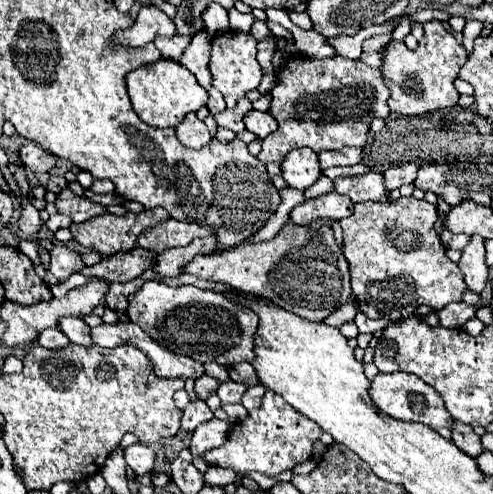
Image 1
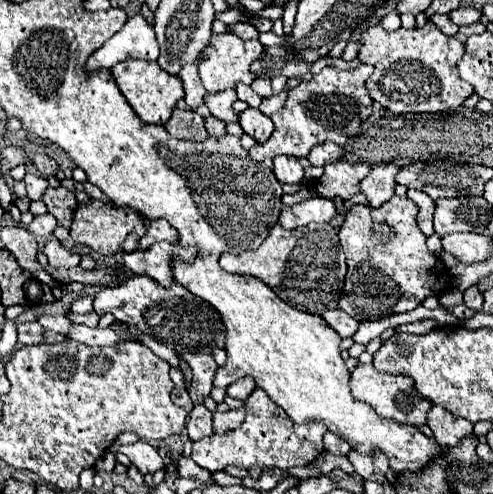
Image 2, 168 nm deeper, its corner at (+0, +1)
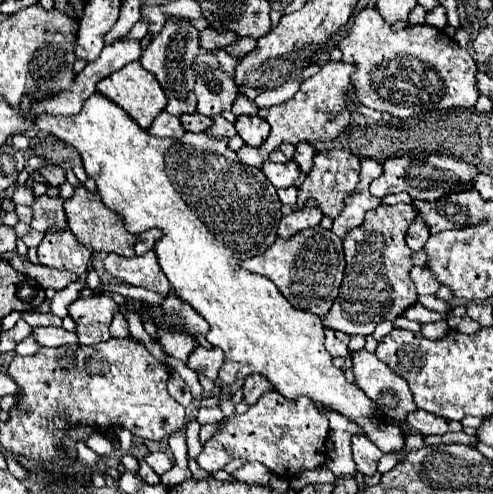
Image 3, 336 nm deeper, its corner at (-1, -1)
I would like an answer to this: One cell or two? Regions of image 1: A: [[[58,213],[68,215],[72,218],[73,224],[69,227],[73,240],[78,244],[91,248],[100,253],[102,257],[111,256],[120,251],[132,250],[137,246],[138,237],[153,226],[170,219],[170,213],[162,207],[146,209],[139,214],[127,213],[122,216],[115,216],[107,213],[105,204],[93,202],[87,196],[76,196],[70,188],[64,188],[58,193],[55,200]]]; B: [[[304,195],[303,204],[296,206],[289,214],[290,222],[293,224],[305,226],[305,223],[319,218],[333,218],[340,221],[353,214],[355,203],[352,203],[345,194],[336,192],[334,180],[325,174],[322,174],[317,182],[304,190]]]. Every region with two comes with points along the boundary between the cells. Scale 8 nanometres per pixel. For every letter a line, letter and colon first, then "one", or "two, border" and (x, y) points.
A: two, border (107, 213), (101, 213), (86, 221), (73, 223)
B: two, border (333, 189), (319, 194), (305, 200)

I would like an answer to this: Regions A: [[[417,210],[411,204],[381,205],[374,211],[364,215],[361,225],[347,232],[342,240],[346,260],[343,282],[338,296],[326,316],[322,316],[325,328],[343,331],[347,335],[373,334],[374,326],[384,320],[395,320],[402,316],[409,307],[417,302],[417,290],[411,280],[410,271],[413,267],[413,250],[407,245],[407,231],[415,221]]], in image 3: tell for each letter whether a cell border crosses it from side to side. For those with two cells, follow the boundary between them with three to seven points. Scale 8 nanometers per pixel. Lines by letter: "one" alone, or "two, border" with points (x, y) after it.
A: one

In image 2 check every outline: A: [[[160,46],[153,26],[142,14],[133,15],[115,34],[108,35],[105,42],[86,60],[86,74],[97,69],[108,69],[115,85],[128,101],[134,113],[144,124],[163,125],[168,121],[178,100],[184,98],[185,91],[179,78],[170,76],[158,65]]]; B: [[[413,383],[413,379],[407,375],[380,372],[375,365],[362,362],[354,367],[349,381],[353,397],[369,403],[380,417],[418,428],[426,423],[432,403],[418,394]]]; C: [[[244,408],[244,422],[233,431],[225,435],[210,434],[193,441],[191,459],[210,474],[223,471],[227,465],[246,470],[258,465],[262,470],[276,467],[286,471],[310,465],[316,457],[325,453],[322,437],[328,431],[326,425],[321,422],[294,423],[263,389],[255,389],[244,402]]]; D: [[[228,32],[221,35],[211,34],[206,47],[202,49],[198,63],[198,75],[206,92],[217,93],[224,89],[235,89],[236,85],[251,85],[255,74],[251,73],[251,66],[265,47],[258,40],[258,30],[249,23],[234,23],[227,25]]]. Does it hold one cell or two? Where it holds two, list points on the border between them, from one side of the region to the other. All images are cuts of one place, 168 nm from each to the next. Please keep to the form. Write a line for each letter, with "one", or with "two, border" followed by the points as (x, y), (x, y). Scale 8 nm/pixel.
A: two, border (156, 62), (132, 58), (121, 60), (109, 69)
B: one
C: one
D: two, border (228, 32), (233, 32), (244, 39), (257, 38)

